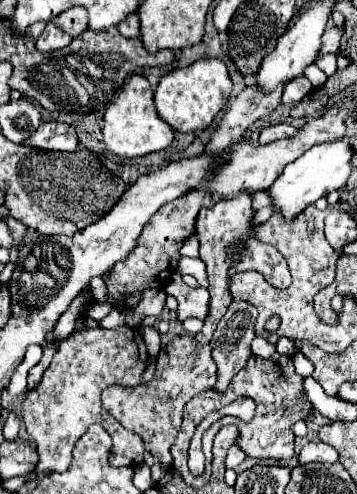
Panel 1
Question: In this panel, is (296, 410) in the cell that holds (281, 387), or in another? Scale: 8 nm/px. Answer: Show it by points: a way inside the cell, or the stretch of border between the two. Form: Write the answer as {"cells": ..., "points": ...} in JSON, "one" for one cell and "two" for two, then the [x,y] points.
{"cells":"one","points":[[288,398]]}

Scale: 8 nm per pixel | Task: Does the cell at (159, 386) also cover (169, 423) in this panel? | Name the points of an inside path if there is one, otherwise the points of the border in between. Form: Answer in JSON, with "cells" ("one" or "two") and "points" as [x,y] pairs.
{"cells":"one","points":[[164,405]]}

